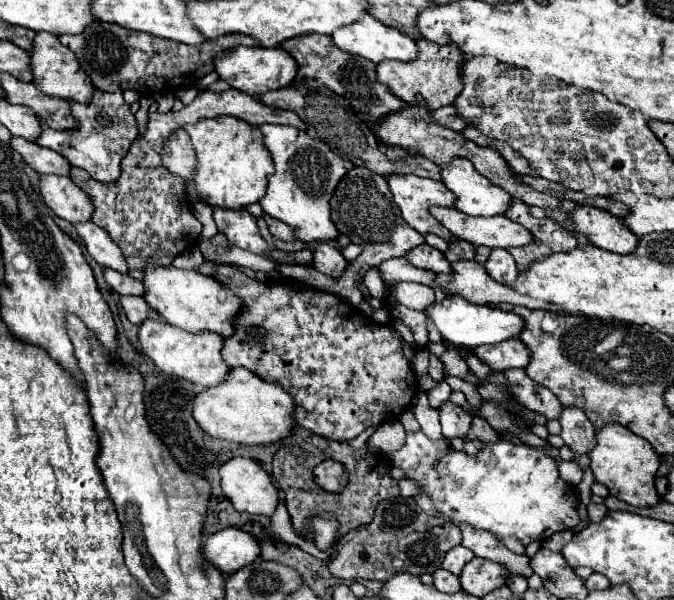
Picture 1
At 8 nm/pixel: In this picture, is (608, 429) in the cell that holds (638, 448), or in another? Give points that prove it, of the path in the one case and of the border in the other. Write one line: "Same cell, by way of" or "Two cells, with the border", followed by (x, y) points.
Same cell, by way of (623, 442)

